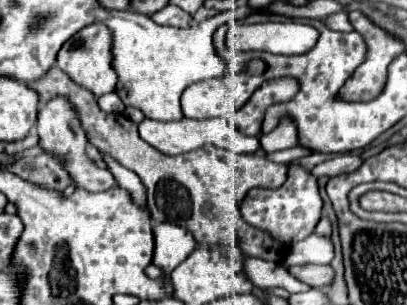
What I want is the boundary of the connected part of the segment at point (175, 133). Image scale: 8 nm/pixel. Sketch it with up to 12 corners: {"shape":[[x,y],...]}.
{"shape":[[224,118],[138,124],[142,140],[170,156],[204,144],[250,154],[262,148]]}

